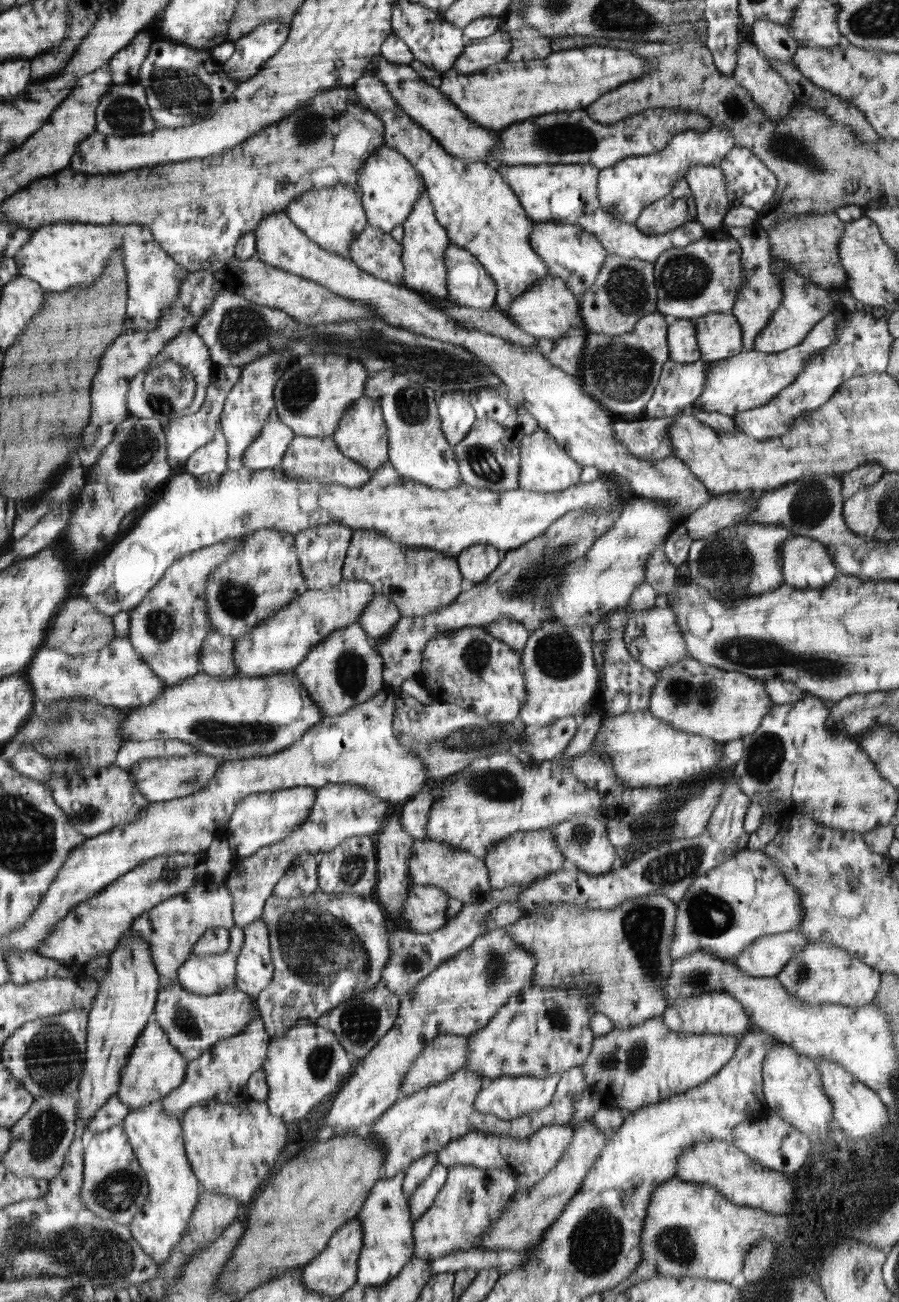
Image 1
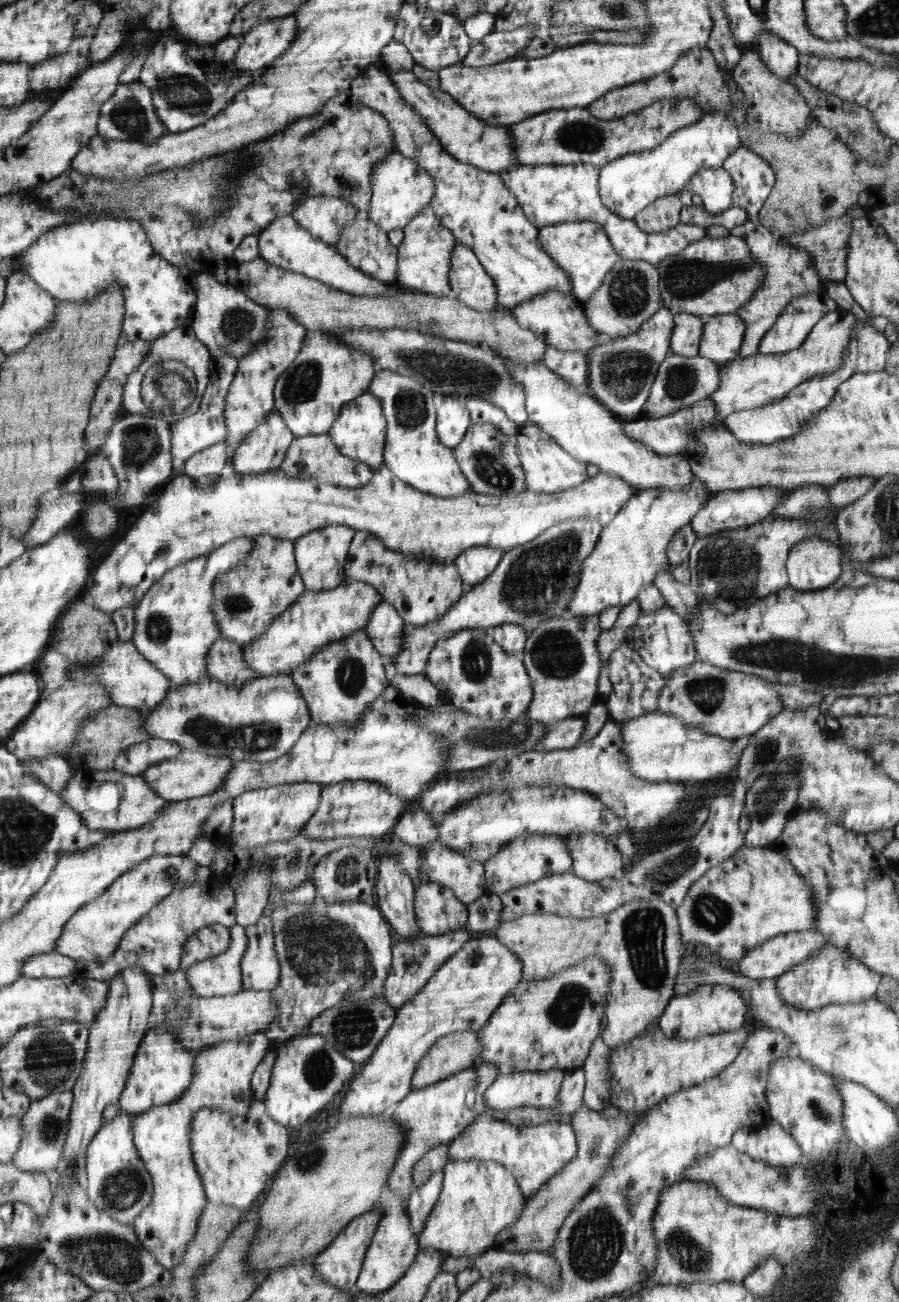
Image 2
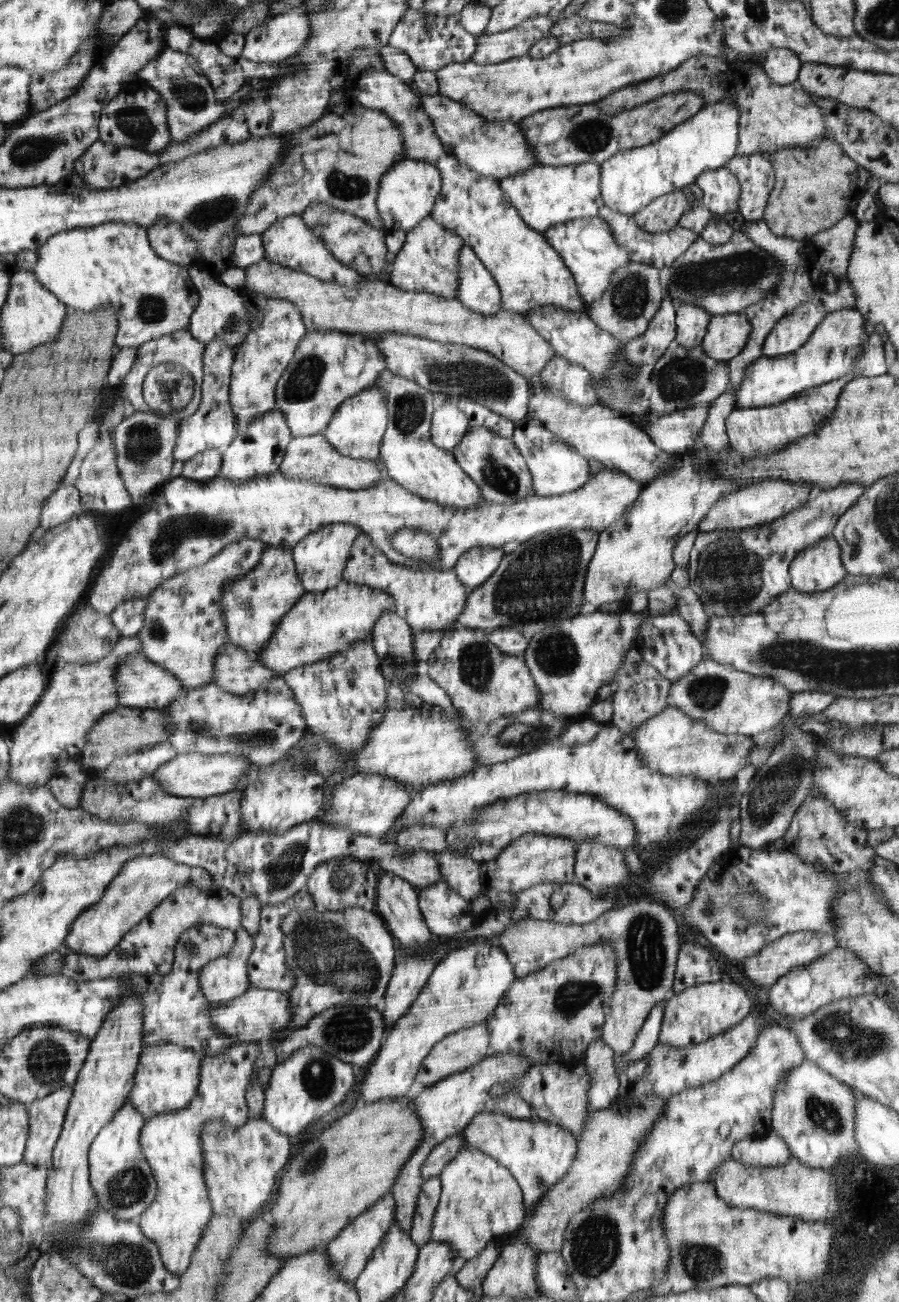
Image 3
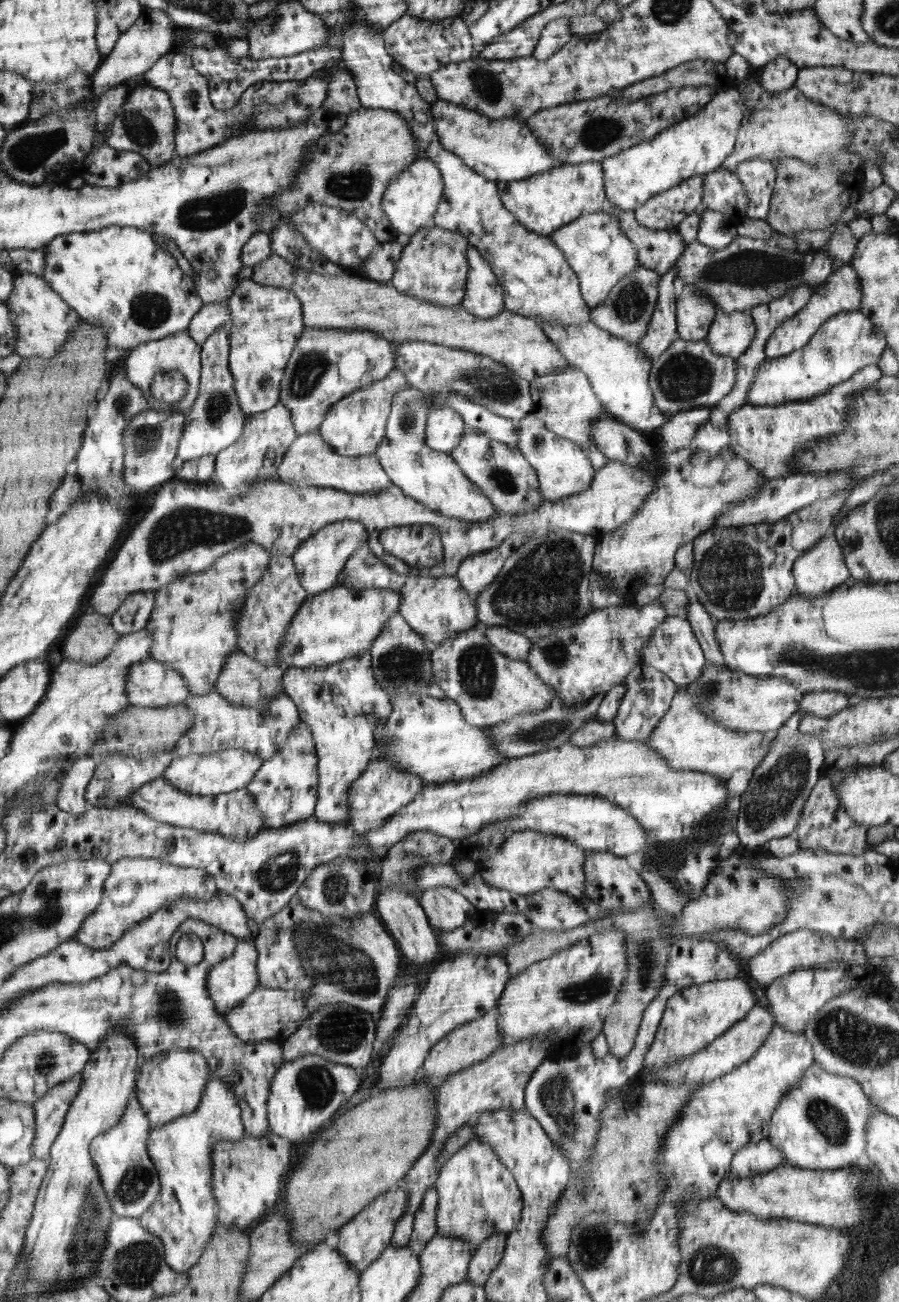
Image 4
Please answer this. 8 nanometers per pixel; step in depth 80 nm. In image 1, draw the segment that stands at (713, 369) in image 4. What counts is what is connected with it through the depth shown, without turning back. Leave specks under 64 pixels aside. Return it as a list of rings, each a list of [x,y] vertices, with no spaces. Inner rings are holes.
[[[667,359],[644,408],[648,419],[673,417],[695,402],[703,393],[707,363],[700,359],[689,364],[677,364]]]

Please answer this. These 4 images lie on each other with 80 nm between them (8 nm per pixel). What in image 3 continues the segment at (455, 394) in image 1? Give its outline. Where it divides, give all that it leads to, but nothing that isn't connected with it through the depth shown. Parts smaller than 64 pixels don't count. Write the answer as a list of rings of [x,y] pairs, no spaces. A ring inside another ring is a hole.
[[[449,398],[439,408],[433,409],[432,413],[429,428],[431,444],[451,451],[468,430],[467,418],[456,407],[454,398]]]

